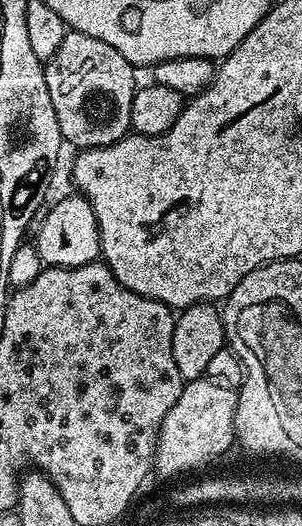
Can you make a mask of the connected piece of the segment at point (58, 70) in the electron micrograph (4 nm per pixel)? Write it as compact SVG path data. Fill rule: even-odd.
M70 30L64 42L60 42L60 50L45 61L44 67L48 94L52 98L52 110L56 110L62 139L74 142L79 150L85 150L112 146L131 131L136 68L126 61L120 50L112 50L112 46L100 42L100 38Z

